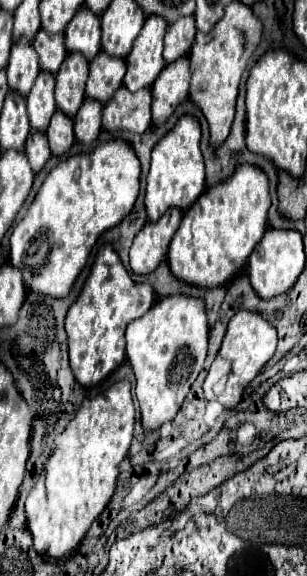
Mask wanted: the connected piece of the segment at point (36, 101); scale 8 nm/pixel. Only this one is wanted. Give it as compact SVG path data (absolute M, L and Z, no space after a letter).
M40 72L30 94L26 96L28 102L28 118L30 126L38 132L46 130L46 124L50 122L50 116L56 112L54 102L54 74Z

